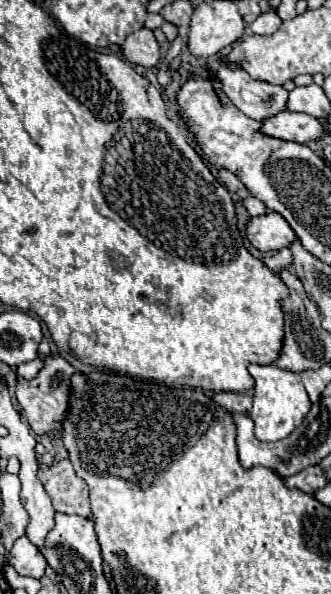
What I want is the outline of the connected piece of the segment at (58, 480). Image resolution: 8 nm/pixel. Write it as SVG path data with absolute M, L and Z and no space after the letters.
M61 459L51 467L41 465L37 477L41 479L47 495L51 497L55 511L67 515L75 513L85 519L93 519L87 483L77 477L69 459Z

